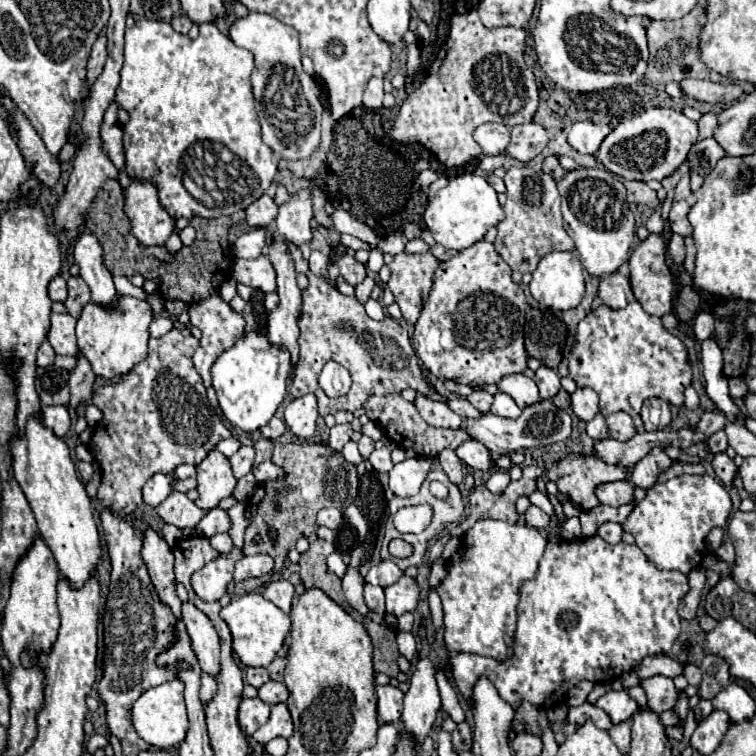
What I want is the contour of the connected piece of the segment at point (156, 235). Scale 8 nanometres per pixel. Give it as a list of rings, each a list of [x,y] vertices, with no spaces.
[[[152,180],[130,182],[130,186],[124,188],[124,214],[130,218],[130,232],[132,232],[132,236],[136,236],[136,240],[142,246],[166,244],[168,236],[174,230],[174,218],[158,202],[158,186]]]

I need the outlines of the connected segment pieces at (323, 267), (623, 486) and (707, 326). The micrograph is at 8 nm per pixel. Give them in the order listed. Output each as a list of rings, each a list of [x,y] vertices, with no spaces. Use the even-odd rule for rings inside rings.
[[[312,250],[310,254],[310,272],[316,276],[328,276],[328,256],[324,256],[318,250]]]
[[[616,480],[596,486],[596,498],[600,504],[608,506],[622,506],[634,500],[634,486],[628,480]]]
[[[698,312],[694,318],[694,334],[698,342],[710,338],[714,332],[714,316],[710,312]]]

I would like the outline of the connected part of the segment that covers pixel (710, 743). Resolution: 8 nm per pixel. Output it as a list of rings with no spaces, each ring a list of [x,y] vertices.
[[[712,712],[712,716],[708,716],[694,730],[694,734],[690,738],[692,748],[700,754],[712,754],[720,746],[728,726],[730,726],[730,720],[728,720],[726,712]]]

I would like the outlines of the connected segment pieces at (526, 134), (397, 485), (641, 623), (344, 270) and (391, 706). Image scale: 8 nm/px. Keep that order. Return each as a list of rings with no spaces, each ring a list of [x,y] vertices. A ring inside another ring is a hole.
[[[536,122],[512,126],[510,136],[512,140],[510,140],[506,154],[522,162],[530,162],[532,158],[536,158],[548,144],[546,130]]]
[[[416,456],[416,458],[406,458],[400,464],[394,464],[394,468],[390,470],[390,490],[400,496],[400,498],[408,498],[414,496],[426,474],[430,472],[432,460],[424,458],[424,456]]]
[[[600,536],[572,542],[548,542],[534,580],[520,586],[518,628],[512,658],[454,658],[452,674],[456,688],[464,700],[472,704],[474,684],[478,678],[488,678],[496,686],[500,698],[506,700],[514,710],[522,700],[536,708],[550,708],[552,704],[560,702],[560,696],[582,680],[606,684],[636,668],[638,662],[648,654],[668,654],[680,634],[680,616],[676,610],[684,592],[688,592],[686,574],[676,570],[658,570],[636,544],[620,542],[612,546]]]
[[[348,254],[340,256],[340,260],[338,260],[336,264],[338,264],[338,268],[340,268],[340,276],[342,276],[350,286],[360,284],[360,282],[364,280],[364,276],[366,276],[366,266],[360,264],[356,258],[352,258],[352,256],[348,256]]]
[[[386,684],[376,686],[376,698],[378,698],[378,724],[398,724],[402,716],[402,698],[404,694]]]

